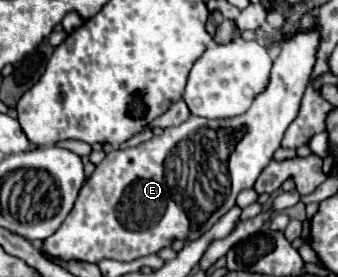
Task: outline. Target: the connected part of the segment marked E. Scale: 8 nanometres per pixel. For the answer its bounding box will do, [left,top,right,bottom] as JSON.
[41,27,321,261]

